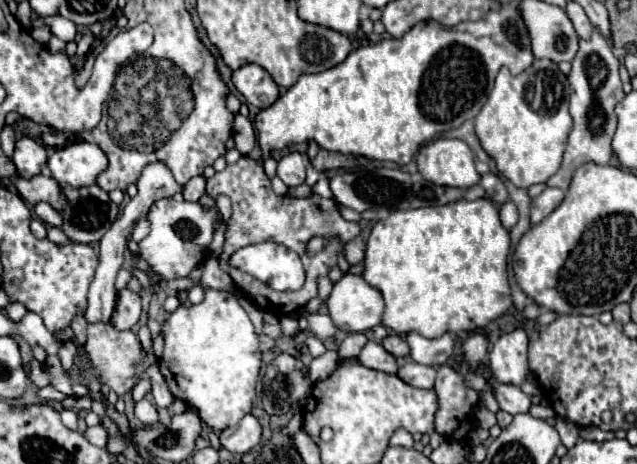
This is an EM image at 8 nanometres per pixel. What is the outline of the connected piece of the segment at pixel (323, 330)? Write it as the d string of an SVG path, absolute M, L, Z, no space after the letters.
M302 309L298 317L304 317L308 321L308 331L318 339L330 339L336 333L336 327L326 313L308 313L306 309Z

